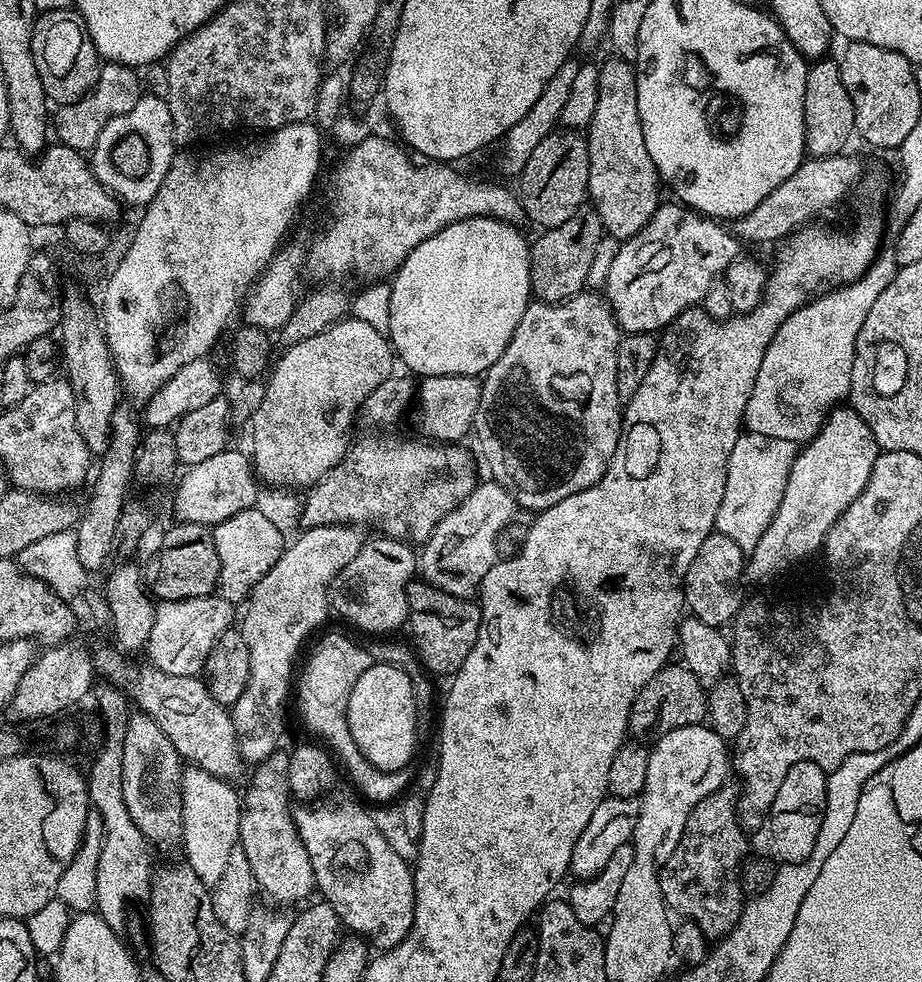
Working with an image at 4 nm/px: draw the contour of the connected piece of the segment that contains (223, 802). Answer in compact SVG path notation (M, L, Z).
M195 766L184 769L182 778L182 841L183 859L188 868L202 878L209 886L222 878L226 870L226 861L230 858L230 850L238 846L239 816L242 807L242 796L232 789L227 780L218 778L206 770Z

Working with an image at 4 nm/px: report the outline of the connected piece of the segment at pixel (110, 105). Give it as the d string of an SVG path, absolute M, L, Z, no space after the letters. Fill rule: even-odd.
M105 63L101 67L98 82L83 98L73 104L61 104L55 109L55 139L82 153L91 150L98 142L104 127L114 118L126 114L126 110L134 110L134 106L140 101L140 75L137 69L128 68L125 64Z

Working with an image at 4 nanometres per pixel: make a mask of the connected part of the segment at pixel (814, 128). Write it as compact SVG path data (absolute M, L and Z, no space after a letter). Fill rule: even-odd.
M821 58L811 65L806 74L806 114L807 136L804 146L809 157L839 156L845 151L848 139L853 139L856 123L854 122L854 102L850 102L850 93L842 83L840 61L836 58Z

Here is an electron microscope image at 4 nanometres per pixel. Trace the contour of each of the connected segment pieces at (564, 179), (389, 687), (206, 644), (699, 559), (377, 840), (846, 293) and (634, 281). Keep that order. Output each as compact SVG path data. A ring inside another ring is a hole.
M553 130L538 142L518 175L518 199L523 215L529 216L540 230L562 226L562 222L574 218L576 211L585 207L589 174L587 139L576 130Z
M373 663L354 682L354 690L350 690L350 702L348 703L348 721L350 722L350 734L354 734L354 740L362 754L378 769L382 771L398 771L407 769L416 752L416 708L418 709L418 693L414 690L411 678L398 666Z
M218 594L185 600L160 600L156 604L154 626L150 626L147 659L153 668L166 670L166 674L200 676L214 642L218 642L227 628L233 627L232 612L234 605Z
M713 531L706 542L698 546L698 554L694 554L694 562L690 562L684 575L683 590L687 611L706 622L706 626L723 629L731 625L746 599L744 588L740 585L743 580L746 580L745 552L735 542L730 542L730 538Z
M336 800L333 804L320 803L324 802L291 809L297 832L309 851L310 864L316 879L315 891L324 895L321 897L336 911L341 925L347 931L348 928L352 931L349 933L363 938L376 950L396 948L398 942L402 942L406 934L410 934L410 926L414 922L414 878L409 861L407 864L396 853L395 846L384 837L375 818L362 805L355 804L352 800Z
M881 247L862 278L808 301L778 326L778 334L766 346L762 366L758 366L754 394L746 402L747 431L766 434L766 438L786 438L797 446L814 439L829 412L851 393L858 330L862 330L866 314L870 314L882 290L894 282L900 268L895 247Z
M679 202L661 203L655 214L629 240L621 243L614 263L610 265L610 274L602 289L608 304L612 307L612 316L625 333L659 333L678 318L687 308L695 308L704 299L712 284L723 277L724 272L742 251L742 245L723 223L710 216L695 212Z

